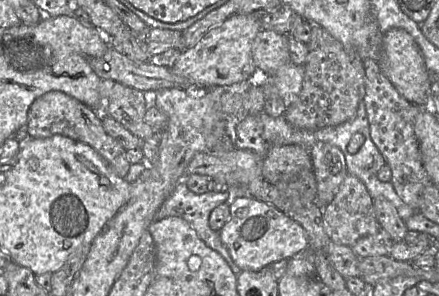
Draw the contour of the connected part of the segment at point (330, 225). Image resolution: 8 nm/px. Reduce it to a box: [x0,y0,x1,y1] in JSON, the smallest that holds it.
[322,174,381,246]

